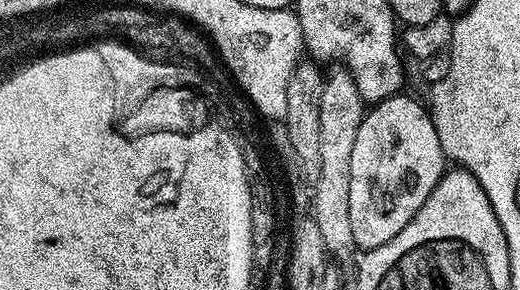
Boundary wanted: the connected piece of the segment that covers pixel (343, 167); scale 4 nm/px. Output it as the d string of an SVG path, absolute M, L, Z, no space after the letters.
M336 66L331 73L327 73L322 90L322 106L320 107L320 117L322 118L322 135L318 149L320 159L320 172L314 177L316 193L313 191L310 196L310 211L318 230L322 230L324 247L328 249L333 257L336 256L342 263L348 264L357 255L358 249L354 242L354 230L350 230L350 153L354 151L354 138L358 138L358 126L364 121L366 111L366 101L360 97L358 86L354 78L348 73L348 69L343 66Z

